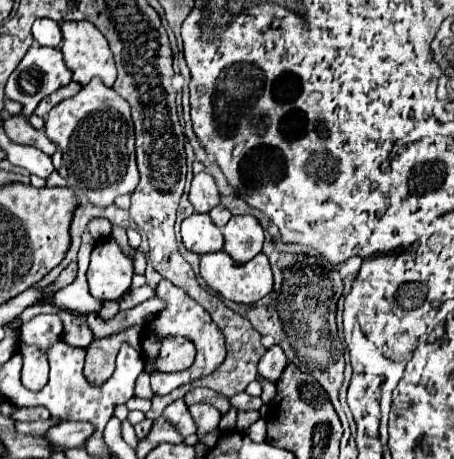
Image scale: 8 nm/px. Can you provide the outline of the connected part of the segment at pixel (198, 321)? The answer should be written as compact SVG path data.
M161 279L159 285L155 287L155 297L159 297L159 299L165 301L165 309L161 309L159 313L155 313L151 317L151 321L147 321L147 325L145 325L145 335L143 335L143 345L141 345L143 359L147 363L153 363L155 353L161 347L161 339L165 339L169 335L173 335L173 337L187 337L197 347L197 363L193 363L183 373L151 371L151 387L153 387L153 393L155 395L165 395L165 393L171 393L173 389L189 383L189 381L195 381L195 379L201 379L201 377L213 373L223 363L223 359L225 359L225 339L223 339L223 333L219 331L219 327L209 317L209 313L199 303L195 303L189 295L185 295L177 285L169 283L167 279Z

